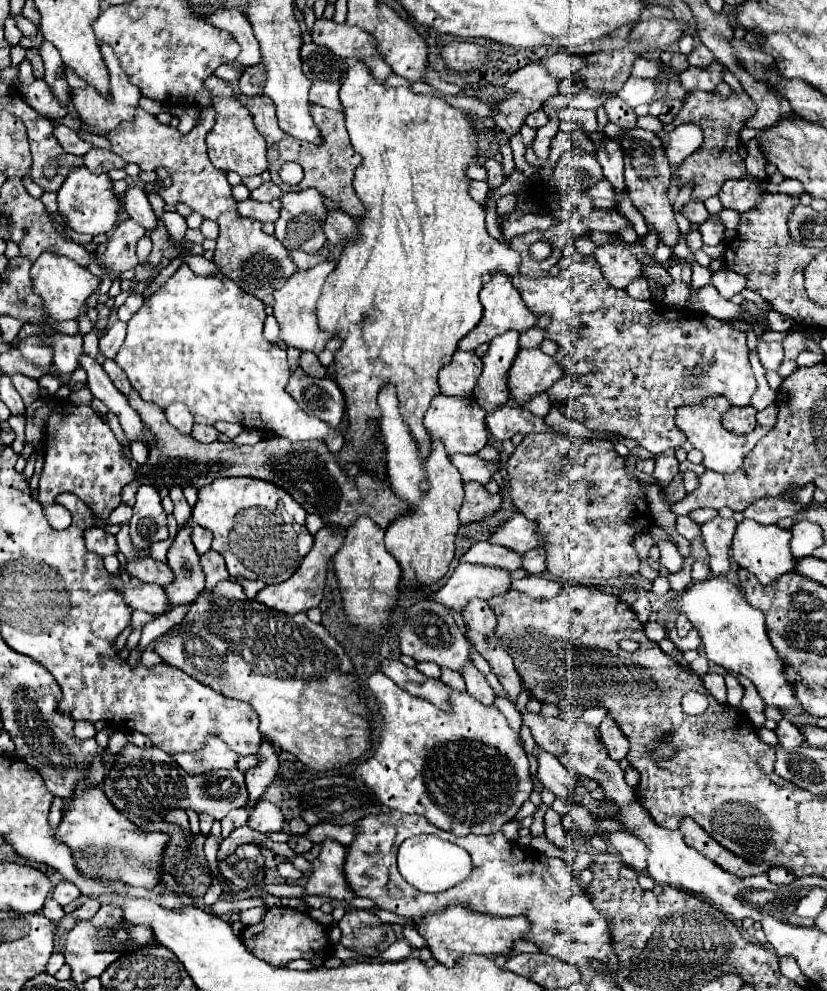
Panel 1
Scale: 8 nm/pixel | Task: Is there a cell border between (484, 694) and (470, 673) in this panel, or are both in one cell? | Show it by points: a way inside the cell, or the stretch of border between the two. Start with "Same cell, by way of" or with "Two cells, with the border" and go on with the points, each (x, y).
Same cell, by way of (474, 686)

